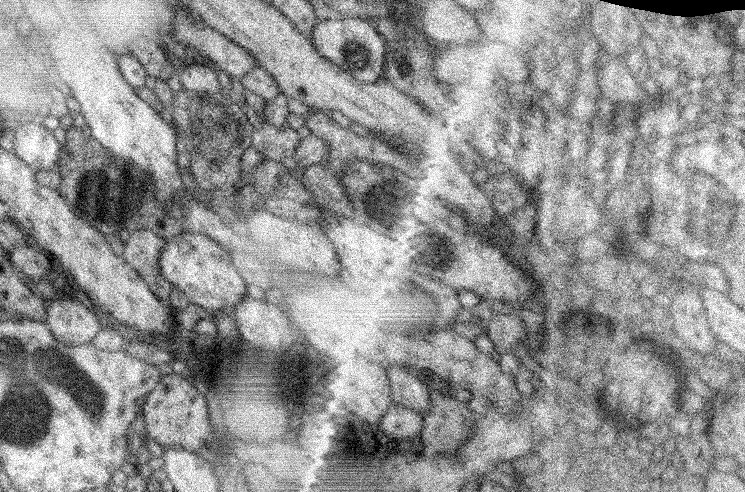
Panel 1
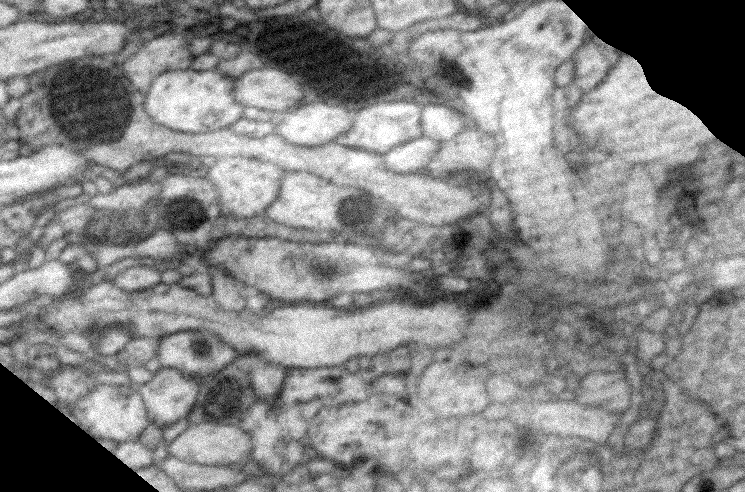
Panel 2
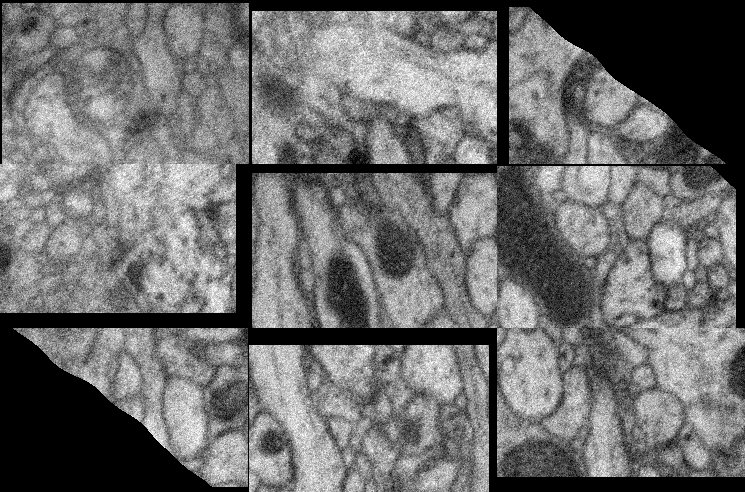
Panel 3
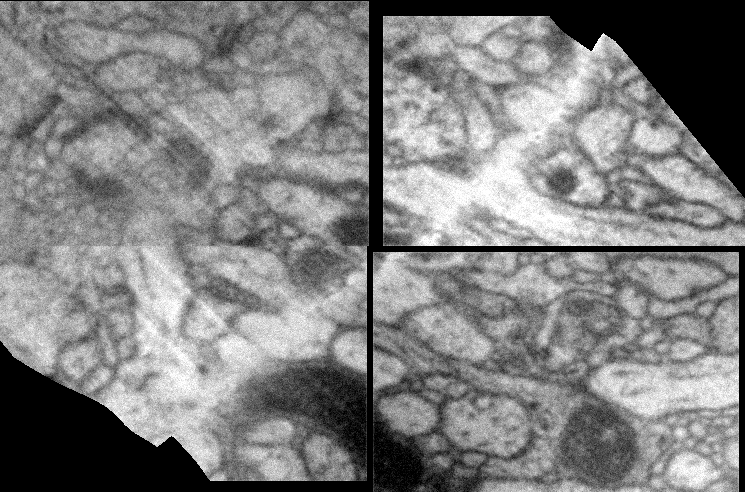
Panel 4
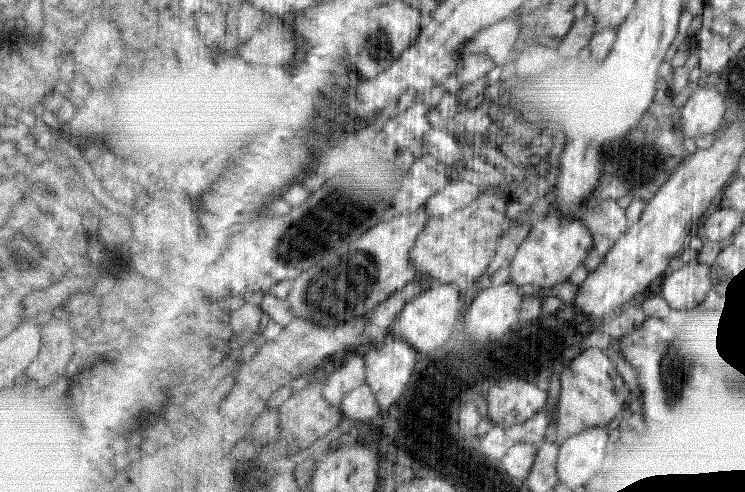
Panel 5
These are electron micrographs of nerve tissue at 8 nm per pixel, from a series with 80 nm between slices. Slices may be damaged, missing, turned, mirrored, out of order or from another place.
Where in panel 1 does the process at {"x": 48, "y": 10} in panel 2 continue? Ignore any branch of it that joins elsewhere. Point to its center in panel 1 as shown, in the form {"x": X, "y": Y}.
{"x": 31, "y": 262}

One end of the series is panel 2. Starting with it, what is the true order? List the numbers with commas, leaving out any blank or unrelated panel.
2, 3, 4, 1, 5

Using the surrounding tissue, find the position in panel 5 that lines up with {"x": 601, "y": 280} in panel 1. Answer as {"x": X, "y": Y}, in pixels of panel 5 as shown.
{"x": 140, "y": 295}

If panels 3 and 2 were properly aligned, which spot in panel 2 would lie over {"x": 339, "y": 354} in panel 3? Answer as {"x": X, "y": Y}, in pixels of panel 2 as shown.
{"x": 276, "y": 271}

